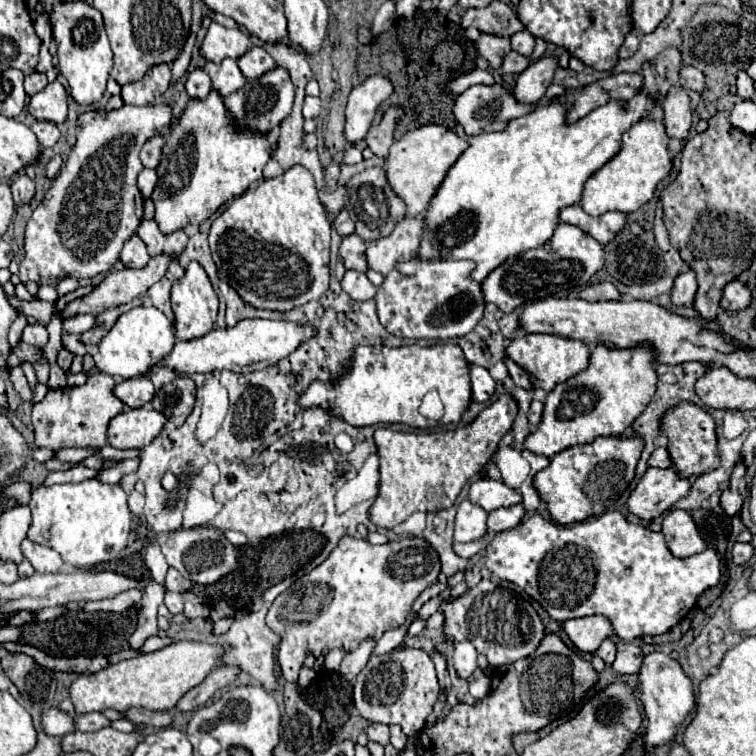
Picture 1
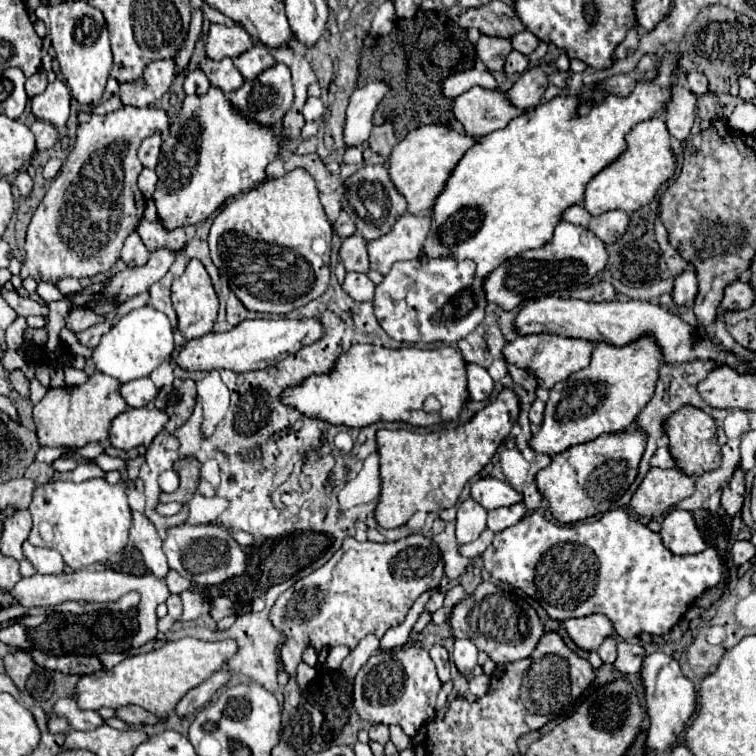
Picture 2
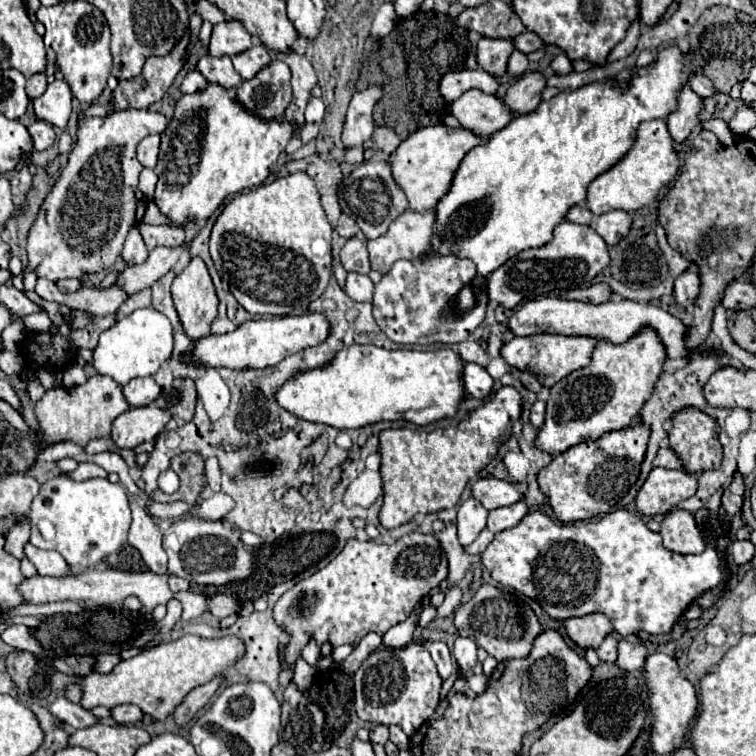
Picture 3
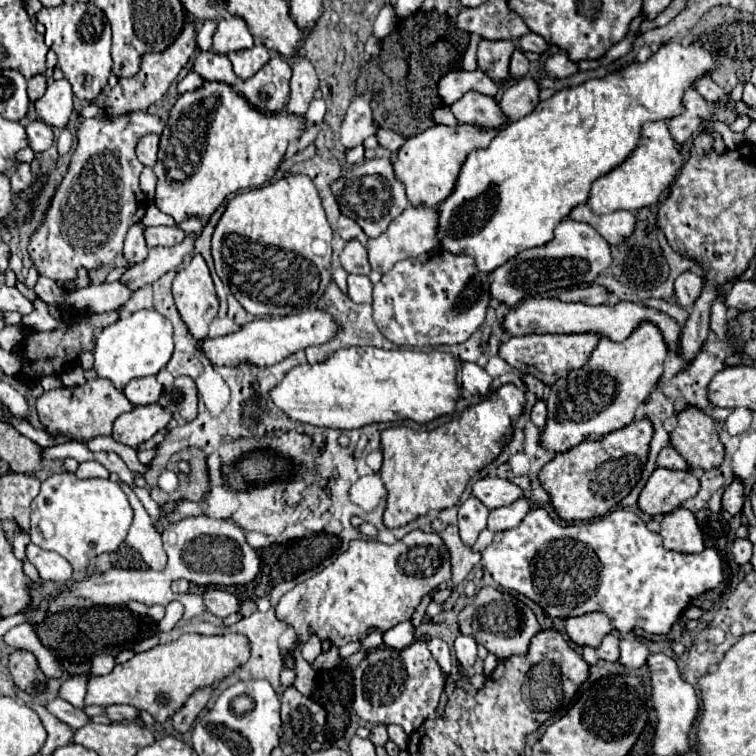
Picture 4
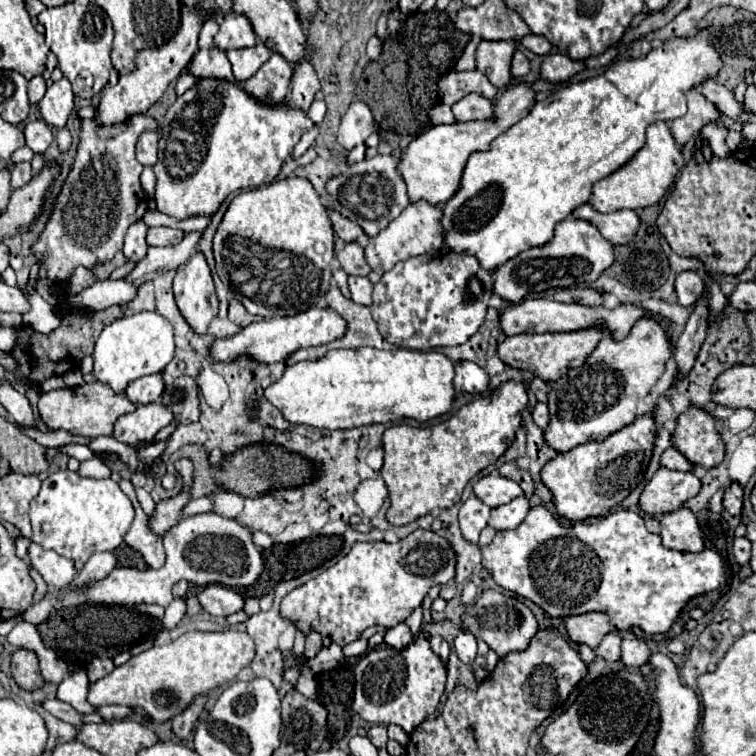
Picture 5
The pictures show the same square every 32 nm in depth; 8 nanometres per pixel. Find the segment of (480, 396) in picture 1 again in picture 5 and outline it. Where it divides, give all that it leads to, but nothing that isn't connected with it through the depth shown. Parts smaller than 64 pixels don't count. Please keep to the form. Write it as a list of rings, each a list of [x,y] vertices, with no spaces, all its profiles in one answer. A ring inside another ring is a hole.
[[[458,362],[456,364],[456,378],[454,388],[456,392],[470,392],[470,394],[484,394],[488,390],[490,376],[474,362]]]

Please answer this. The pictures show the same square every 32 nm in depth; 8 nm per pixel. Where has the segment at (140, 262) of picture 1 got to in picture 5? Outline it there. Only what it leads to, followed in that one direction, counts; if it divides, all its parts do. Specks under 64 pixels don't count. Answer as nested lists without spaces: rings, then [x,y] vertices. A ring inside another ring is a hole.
[[[138,220],[136,224],[132,224],[128,228],[128,234],[126,234],[126,240],[124,240],[124,256],[128,260],[140,262],[146,256],[146,250],[148,250],[146,230],[148,230],[148,226],[142,220]]]

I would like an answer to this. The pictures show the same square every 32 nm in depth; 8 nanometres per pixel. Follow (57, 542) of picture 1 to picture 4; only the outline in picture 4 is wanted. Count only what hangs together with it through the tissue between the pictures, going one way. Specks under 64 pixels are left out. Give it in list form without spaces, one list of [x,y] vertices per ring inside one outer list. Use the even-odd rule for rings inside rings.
[[[60,472],[42,482],[40,494],[32,500],[32,544],[62,554],[72,564],[76,576],[82,574],[96,556],[116,552],[126,540],[130,524],[132,508],[124,490],[120,484],[102,478],[78,480],[70,472]]]

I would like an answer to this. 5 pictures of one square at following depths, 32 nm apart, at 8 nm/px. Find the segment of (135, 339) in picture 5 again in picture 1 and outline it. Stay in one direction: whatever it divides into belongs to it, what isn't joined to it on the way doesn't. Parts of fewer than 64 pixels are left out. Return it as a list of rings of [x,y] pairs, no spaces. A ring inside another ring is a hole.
[[[138,306],[124,312],[112,330],[100,340],[98,352],[94,354],[96,366],[110,376],[136,378],[150,372],[150,368],[160,362],[174,346],[174,328],[172,322],[154,306]]]

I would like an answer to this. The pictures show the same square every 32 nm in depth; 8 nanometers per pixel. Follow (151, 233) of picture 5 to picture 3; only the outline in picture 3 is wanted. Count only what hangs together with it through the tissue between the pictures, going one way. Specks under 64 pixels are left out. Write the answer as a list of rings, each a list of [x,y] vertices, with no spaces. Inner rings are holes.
[[[140,224],[140,234],[144,238],[144,244],[148,250],[156,248],[156,246],[180,246],[184,244],[184,228],[170,228],[170,226],[152,226],[152,224]]]

